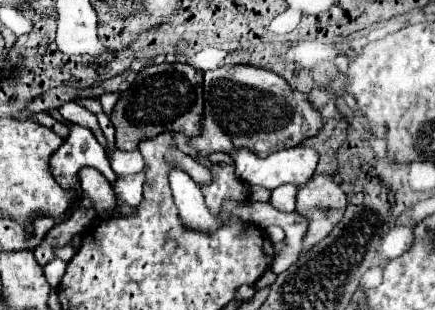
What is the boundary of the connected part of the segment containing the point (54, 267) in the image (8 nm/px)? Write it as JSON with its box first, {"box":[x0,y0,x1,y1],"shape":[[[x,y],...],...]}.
{"box":[43,259,67,288],"shape":[[[57,259],[57,261],[50,261],[43,267],[43,274],[45,275],[49,285],[56,288],[59,286],[66,269],[67,263],[61,261],[61,259]]]}

